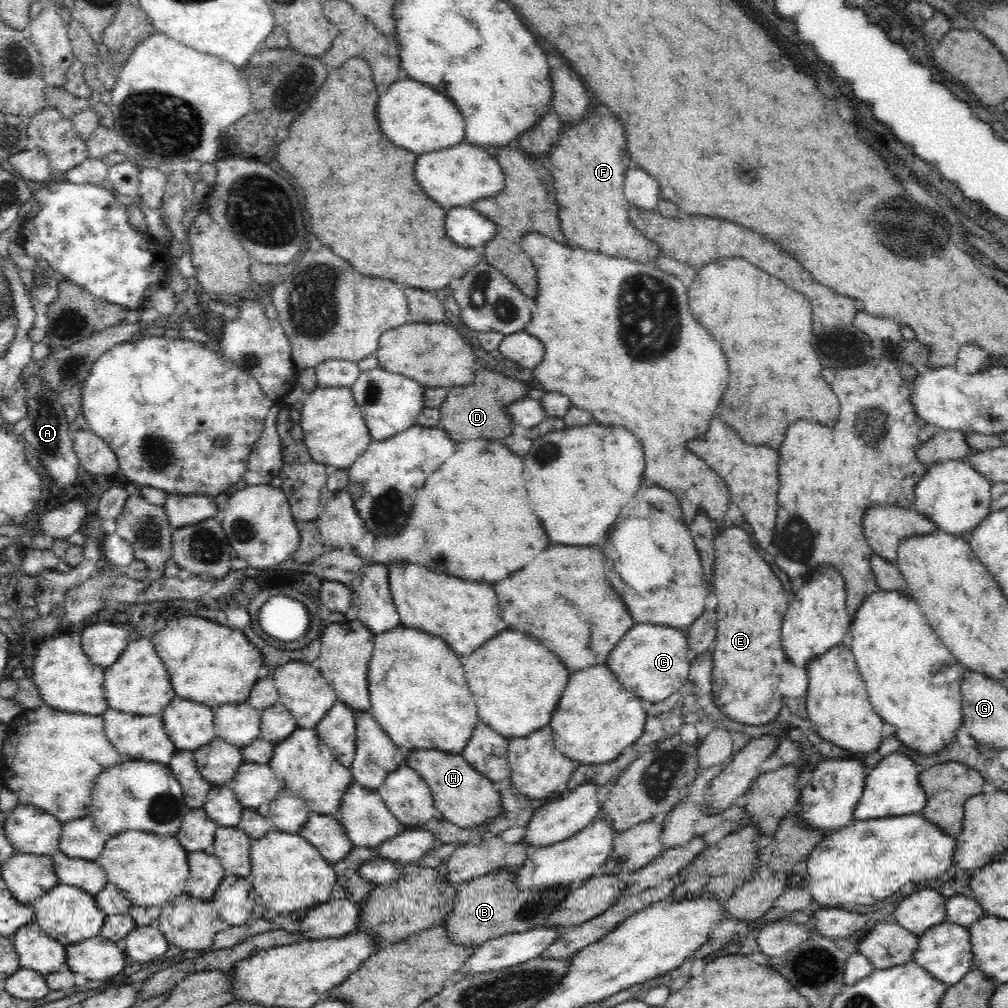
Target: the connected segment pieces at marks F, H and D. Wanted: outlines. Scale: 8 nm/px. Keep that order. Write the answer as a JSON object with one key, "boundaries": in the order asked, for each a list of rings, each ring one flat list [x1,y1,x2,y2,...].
{"boundaries":[[[590,109,585,112,577,131,570,131,571,125,564,124,569,130,558,137,558,140,549,150,545,163,553,175,553,188,555,189,555,201,558,209,561,231,564,233,566,244,574,248,602,252,613,258,626,258,632,262,649,263,660,254,658,245,653,245,632,224,629,217,631,204,625,199,623,184,631,156,626,152,626,134,624,126,612,116,604,118,600,112]],[[426,748,426,750,405,753,405,764,427,782,436,809,442,812,443,818,460,828,474,830,484,822,492,821,492,818,501,813,500,792,496,792,493,782,478,773,462,755]],[[480,366,472,383,448,389,446,400,439,406,441,417,438,426,455,442,480,438,504,442,507,436,512,435,512,428,516,425,507,414,507,406,526,397,527,391,524,382,506,378,504,373,491,372,490,367]]]}

